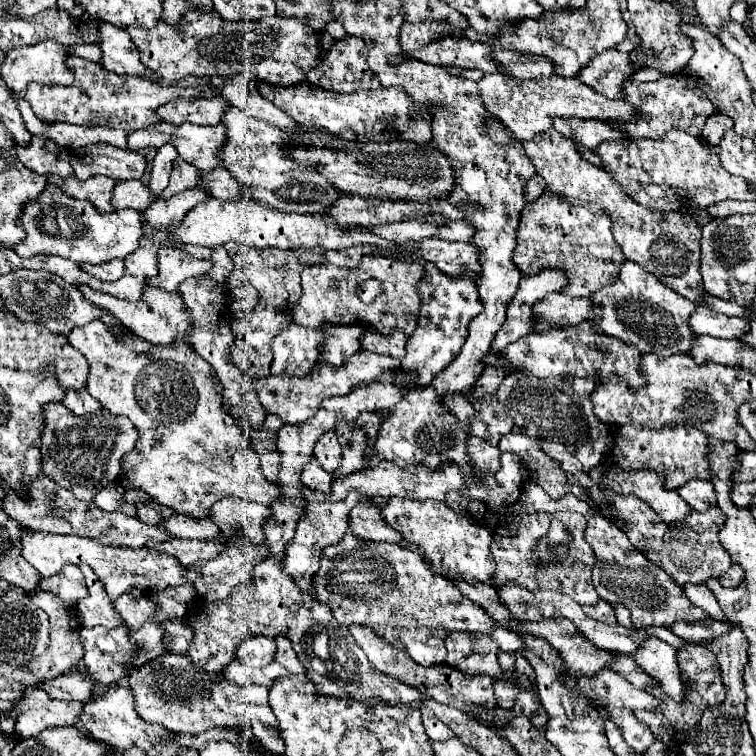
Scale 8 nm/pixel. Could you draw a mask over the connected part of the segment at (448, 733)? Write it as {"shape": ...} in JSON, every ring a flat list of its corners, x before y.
{"shape":[[422,710,422,724,424,724,430,740,450,740,450,738,454,738,452,728,448,724,444,724,442,720,438,720,432,714,432,710]]}

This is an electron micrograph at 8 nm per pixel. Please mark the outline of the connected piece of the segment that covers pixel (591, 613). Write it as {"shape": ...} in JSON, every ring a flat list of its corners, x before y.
{"shape":[[598,600,596,606,584,606,582,610,584,610,584,614,586,614,588,618,606,622,606,624,610,624,610,626,618,622,618,620,616,620,616,612,614,612,614,608,612,608,608,602,604,602,604,600]]}

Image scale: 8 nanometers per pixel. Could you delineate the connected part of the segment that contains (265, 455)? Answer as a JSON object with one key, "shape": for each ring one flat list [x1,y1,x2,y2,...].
{"shape":[[260,449,258,452,258,458,260,458,260,466,262,466,262,472,264,476,270,480,270,482,276,482,276,474,280,470,280,454,277,450,269,452,265,449]]}

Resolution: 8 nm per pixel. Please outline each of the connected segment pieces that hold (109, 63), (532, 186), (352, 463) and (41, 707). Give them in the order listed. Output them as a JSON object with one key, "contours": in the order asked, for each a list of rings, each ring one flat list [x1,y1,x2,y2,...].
{"contours":[[[96,22,96,30,100,30,100,50,102,50,102,66,116,74,130,74,130,76,144,76,150,80,158,80,152,70,144,68,138,50,132,46,132,40,124,28,112,26,108,22]],[[534,174,526,184,524,184,524,202,534,202,536,198,540,198,540,194,544,194,544,178,540,178,538,174]],[[340,418,340,422,336,422,336,434,338,434,338,442,342,444,342,466,334,472,334,476,344,476,350,474,354,470,360,470,362,466,362,452,364,452,364,432,360,432,360,428,356,428,352,422,344,422]],[[38,688,24,690,24,696,14,702,10,718,16,722,16,736,32,738,48,726,74,726,74,718,80,714,80,702,54,700]]]}

